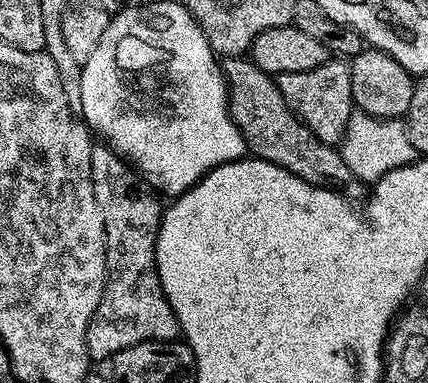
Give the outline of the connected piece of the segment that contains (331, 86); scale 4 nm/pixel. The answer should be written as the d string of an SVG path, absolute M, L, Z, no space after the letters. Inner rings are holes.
M331 59L320 67L312 67L312 71L279 73L276 84L291 109L310 128L312 135L316 135L316 139L332 146L337 146L341 142L346 133L348 119L356 109L352 99L350 66L345 60Z

